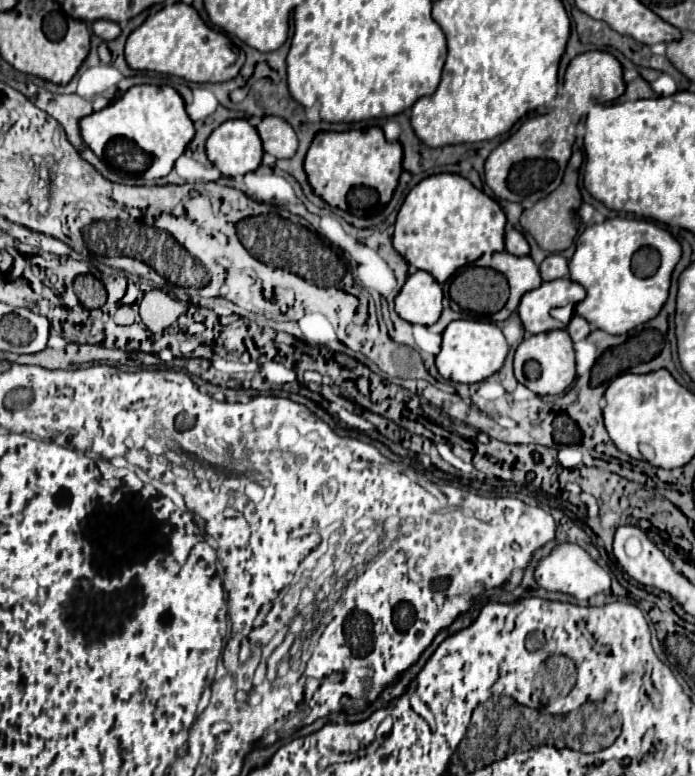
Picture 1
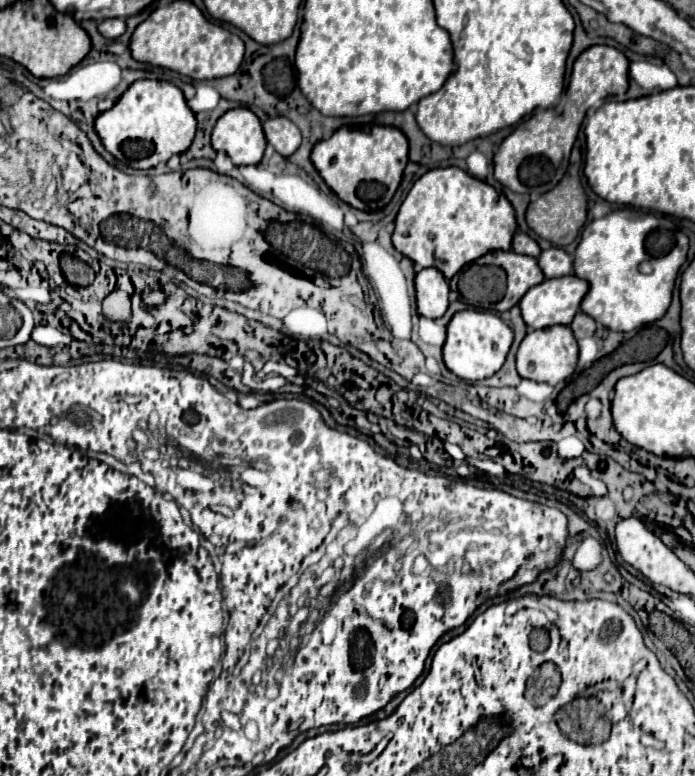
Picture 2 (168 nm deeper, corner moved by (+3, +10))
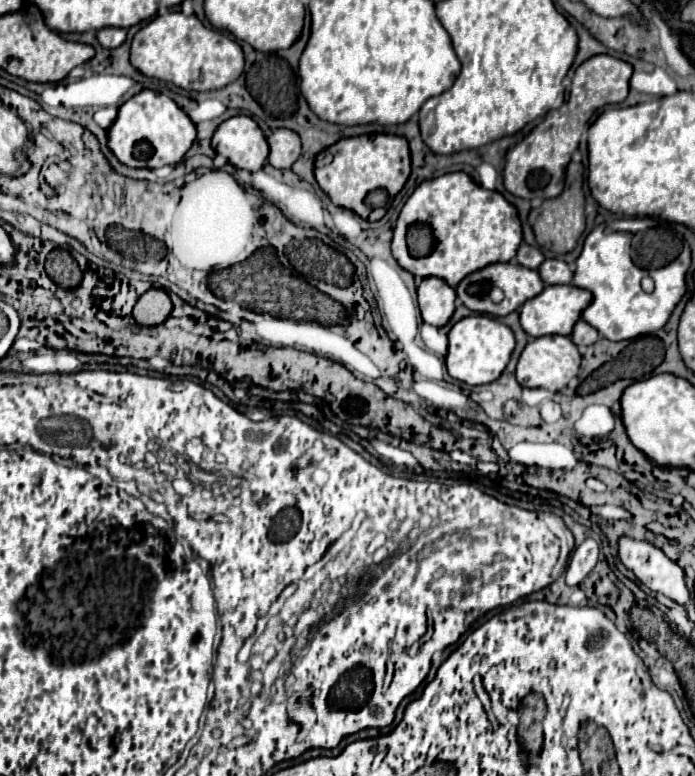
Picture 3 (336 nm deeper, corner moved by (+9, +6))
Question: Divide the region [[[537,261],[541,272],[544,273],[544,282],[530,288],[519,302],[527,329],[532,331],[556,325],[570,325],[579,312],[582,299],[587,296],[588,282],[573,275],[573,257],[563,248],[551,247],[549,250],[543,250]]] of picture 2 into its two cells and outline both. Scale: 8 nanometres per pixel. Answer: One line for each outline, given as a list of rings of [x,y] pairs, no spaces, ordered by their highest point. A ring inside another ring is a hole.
[[[551,247],[543,250],[537,261],[545,279],[573,275],[573,257],[563,248]]]
[[[576,275],[544,279],[544,282],[530,288],[519,302],[521,316],[527,329],[532,331],[556,325],[570,325],[576,313],[579,312],[580,303],[584,296],[587,296],[588,291],[588,282]]]

